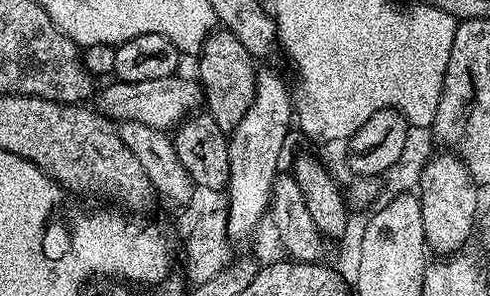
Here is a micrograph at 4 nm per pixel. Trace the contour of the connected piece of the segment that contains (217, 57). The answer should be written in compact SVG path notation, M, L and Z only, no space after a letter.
M219 27L205 39L203 48L197 54L197 60L197 80L203 90L206 112L211 113L213 119L217 119L217 127L221 127L221 131L230 134L237 127L237 123L241 123L245 111L249 111L255 101L256 58L252 57L249 51L245 51L237 35Z

